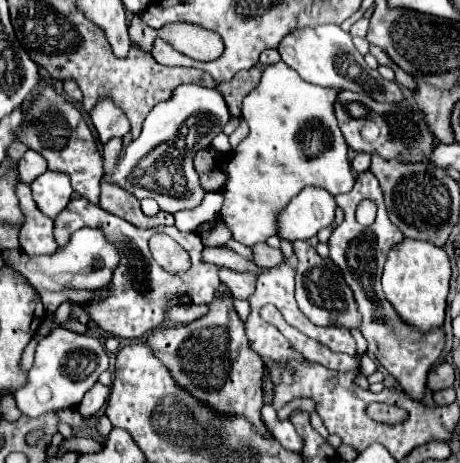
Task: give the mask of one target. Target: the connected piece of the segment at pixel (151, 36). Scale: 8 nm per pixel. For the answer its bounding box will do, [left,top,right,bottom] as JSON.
[129,16,157,52]

